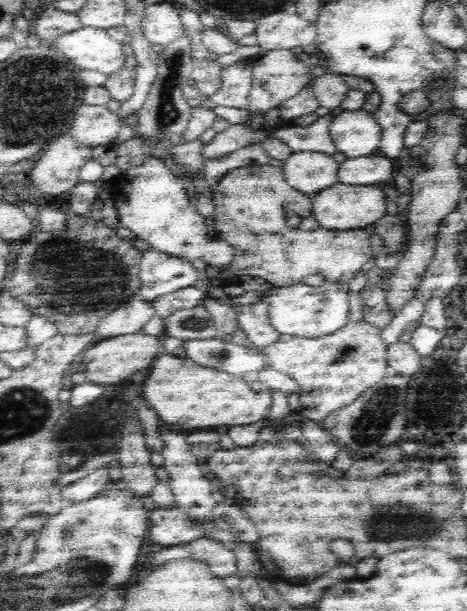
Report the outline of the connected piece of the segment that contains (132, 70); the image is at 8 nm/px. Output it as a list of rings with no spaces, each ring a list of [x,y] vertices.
[[[129,40],[122,44],[122,50],[125,54],[125,63],[123,67],[121,67],[119,71],[107,76],[104,83],[112,99],[120,103],[128,101],[133,95],[137,67],[135,52],[132,50]]]

